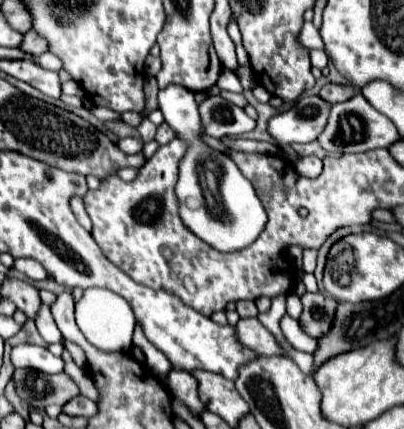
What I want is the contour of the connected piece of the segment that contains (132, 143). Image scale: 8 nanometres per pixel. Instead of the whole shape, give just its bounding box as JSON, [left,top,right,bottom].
[118,138,142,154]

